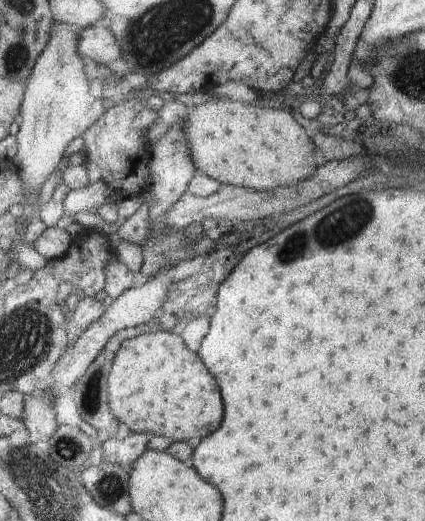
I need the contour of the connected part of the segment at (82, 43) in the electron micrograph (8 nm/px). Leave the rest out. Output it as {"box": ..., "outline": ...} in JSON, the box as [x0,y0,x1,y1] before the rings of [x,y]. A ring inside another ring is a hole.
{"box":[78,22,122,67],"outline":[[[105,22],[83,28],[78,34],[78,55],[106,67],[122,60],[122,47]]]}

